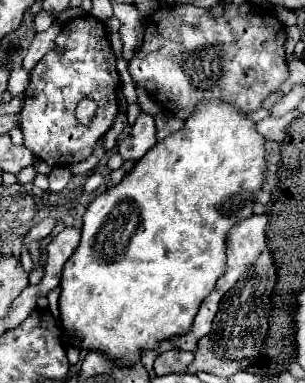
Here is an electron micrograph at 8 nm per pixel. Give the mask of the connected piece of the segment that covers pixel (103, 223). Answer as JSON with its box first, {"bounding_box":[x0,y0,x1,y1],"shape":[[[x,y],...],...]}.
{"bounding_box":[58,102,266,366],"shape":[[[204,102],[204,104],[198,104],[198,108],[194,108],[194,112],[188,116],[184,128],[180,128],[178,132],[170,134],[166,140],[162,140],[154,148],[150,148],[134,164],[134,168],[122,178],[120,184],[106,188],[100,196],[96,196],[84,214],[82,240],[62,270],[62,282],[60,282],[62,294],[60,294],[60,302],[58,302],[62,344],[66,344],[66,340],[68,340],[70,344],[74,344],[80,350],[102,352],[104,356],[110,356],[116,364],[130,366],[132,362],[138,362],[142,358],[142,352],[156,350],[160,346],[160,342],[186,334],[192,328],[194,316],[198,314],[198,308],[200,308],[204,296],[212,292],[216,280],[225,272],[228,230],[238,220],[244,220],[252,214],[254,196],[256,196],[256,192],[262,190],[262,184],[266,180],[266,158],[264,156],[266,156],[264,138],[258,136],[254,122],[246,120],[246,114],[234,110],[234,106],[230,106],[226,102]]]}

